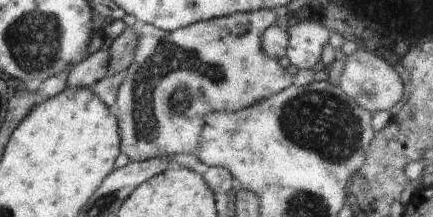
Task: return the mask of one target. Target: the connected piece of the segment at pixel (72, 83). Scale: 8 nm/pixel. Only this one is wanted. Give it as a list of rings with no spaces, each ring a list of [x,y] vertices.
[[[100,49],[87,56],[81,63],[69,70],[66,85],[74,88],[87,88],[103,79],[108,73],[108,49]]]

